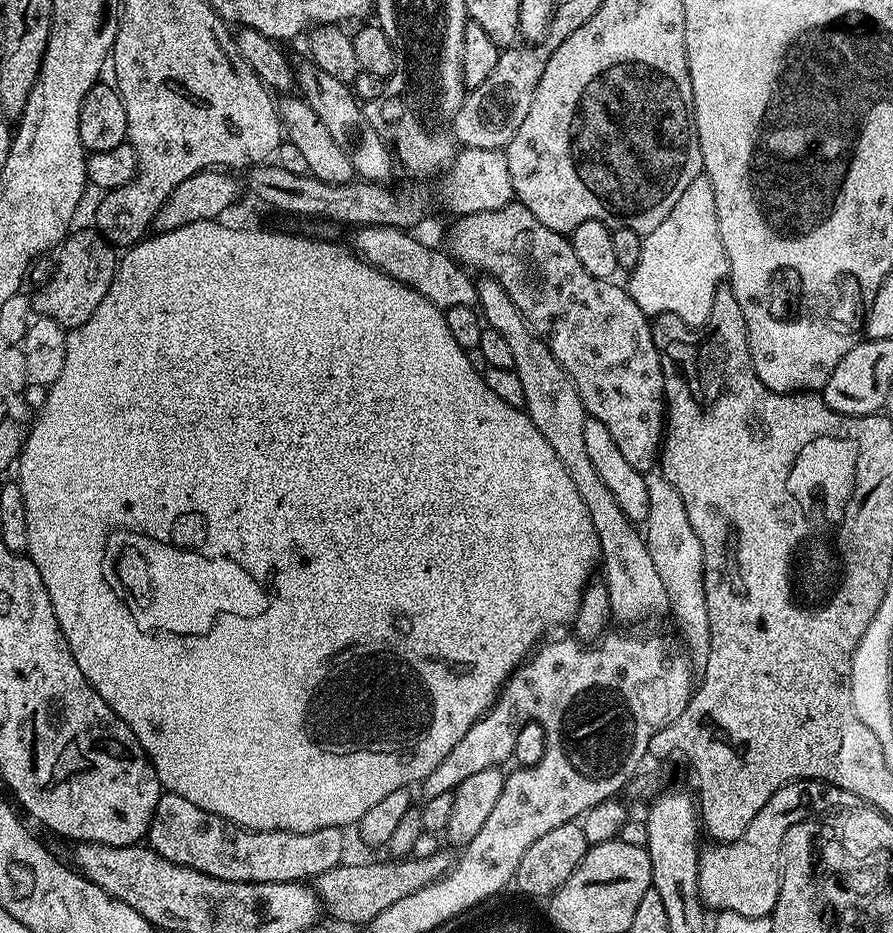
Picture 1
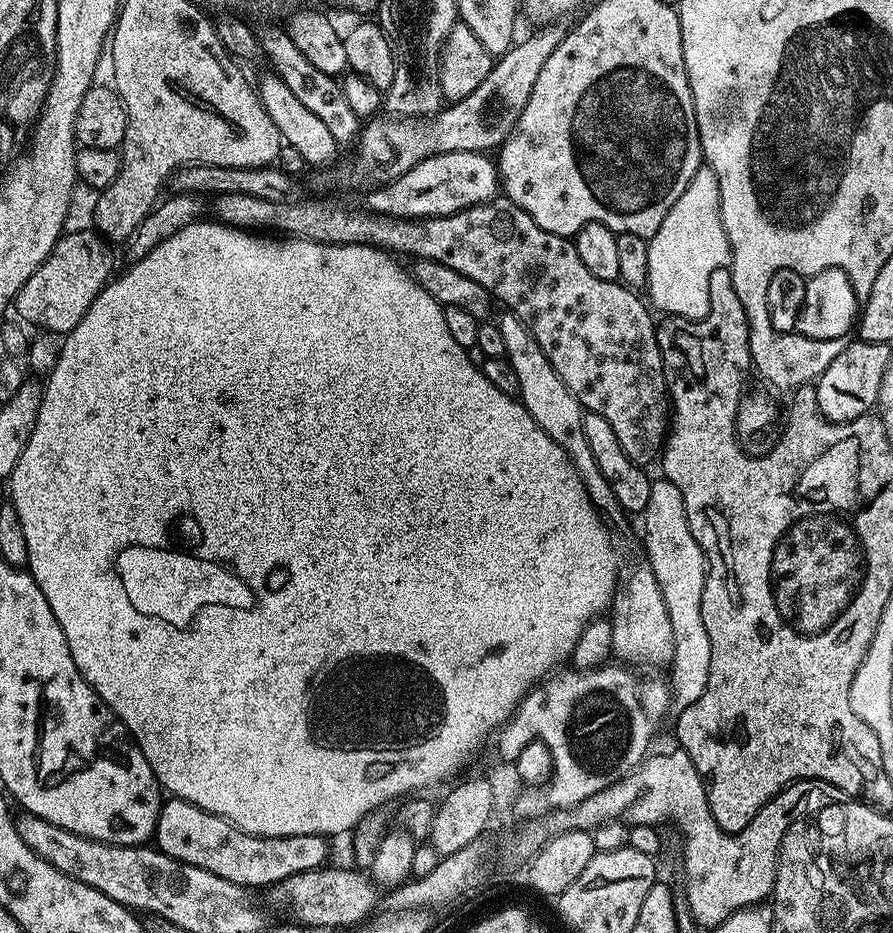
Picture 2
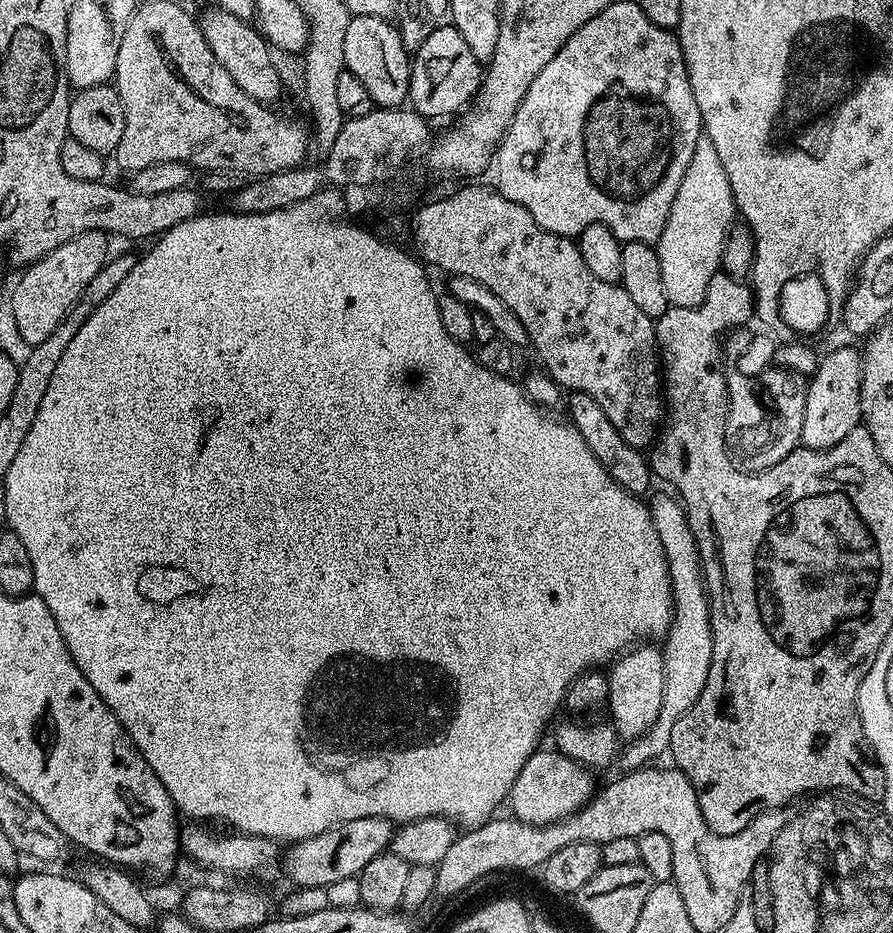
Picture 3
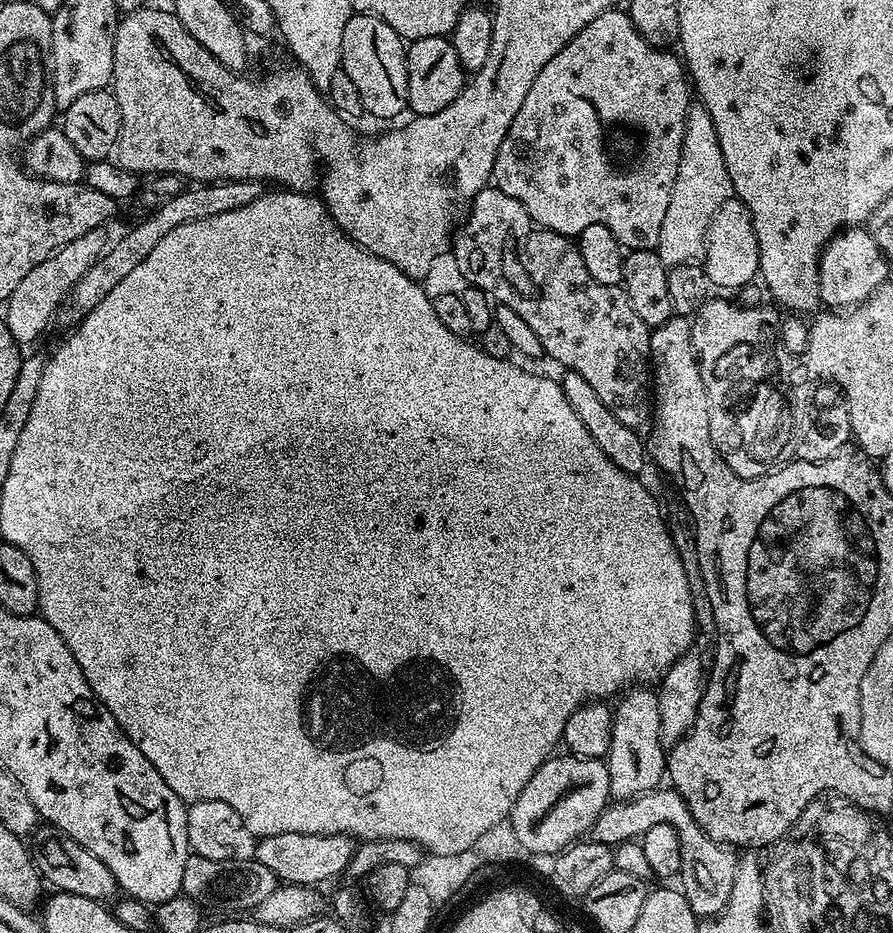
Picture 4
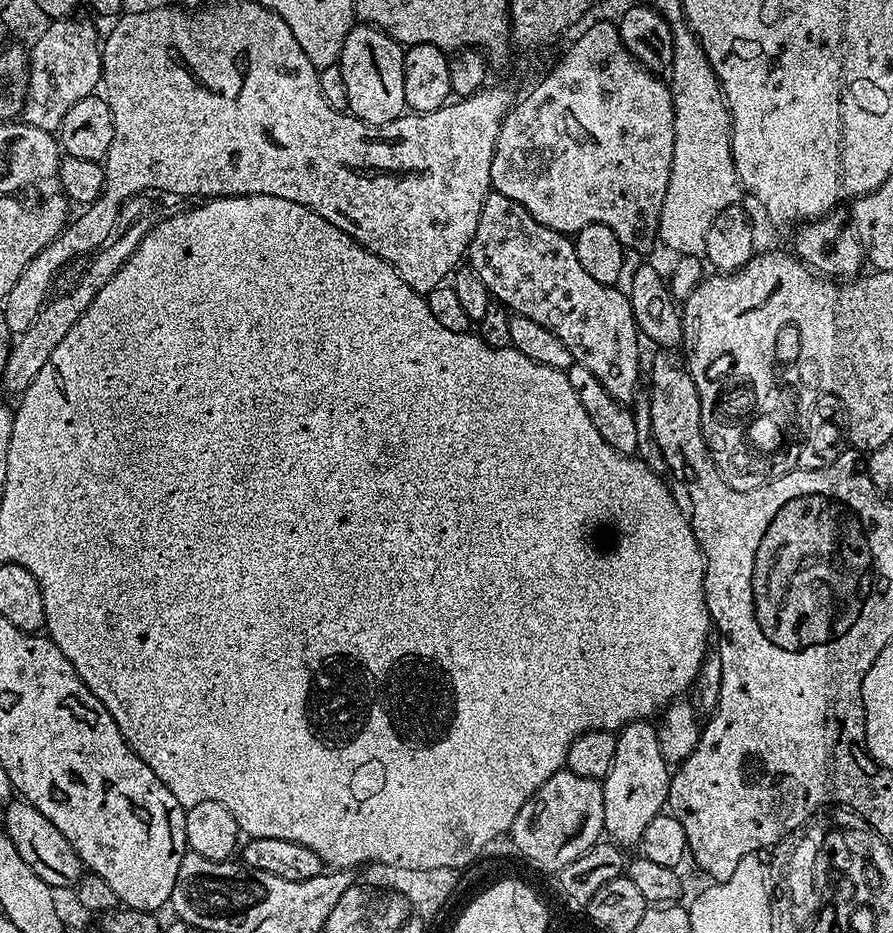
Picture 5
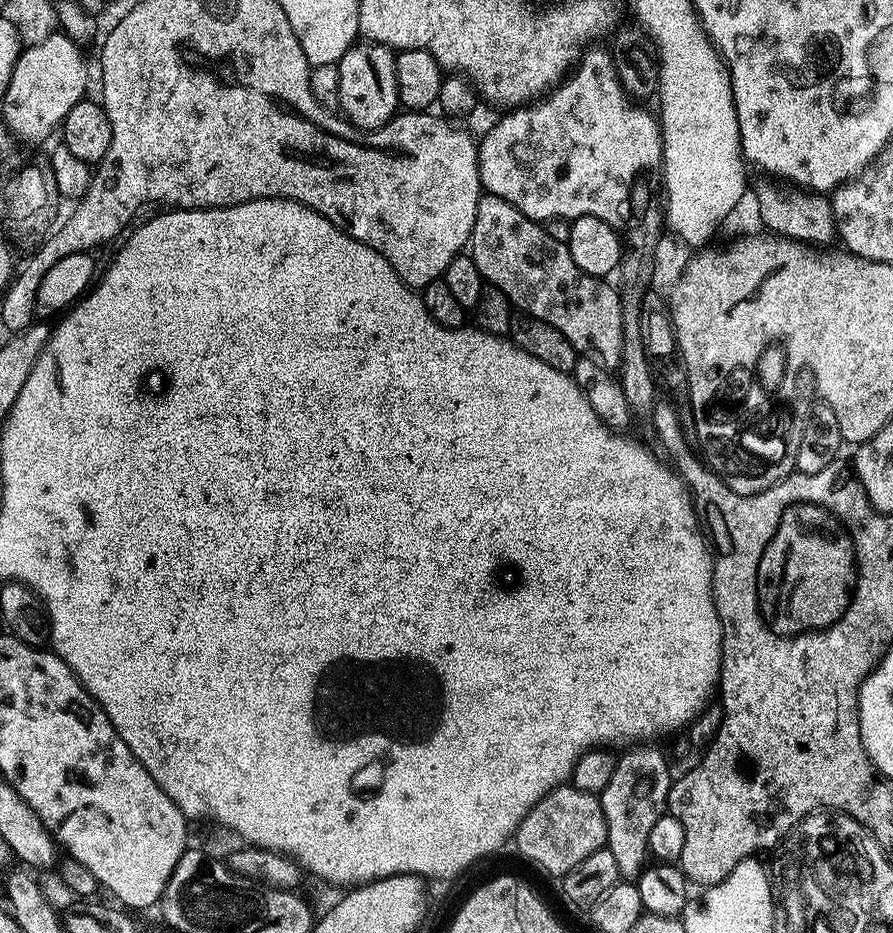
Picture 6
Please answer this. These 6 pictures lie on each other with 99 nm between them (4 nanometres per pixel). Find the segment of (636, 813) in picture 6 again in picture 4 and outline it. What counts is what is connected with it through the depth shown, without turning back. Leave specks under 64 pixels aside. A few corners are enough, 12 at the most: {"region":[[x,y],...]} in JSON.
{"region":[[657,693],[615,705],[606,763],[612,796],[661,787]]}

